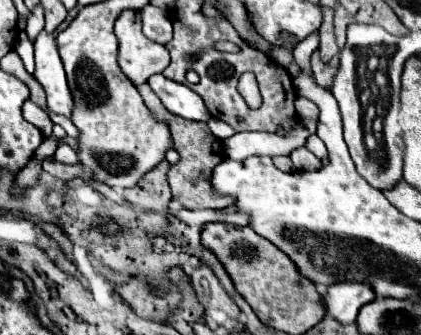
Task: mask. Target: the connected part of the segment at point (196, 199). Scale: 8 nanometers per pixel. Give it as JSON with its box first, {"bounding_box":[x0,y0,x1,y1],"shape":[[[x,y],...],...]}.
{"bounding_box":[137,83,233,209],"shape":[[[147,83],[139,85],[137,89],[139,89],[141,97],[145,99],[145,105],[151,109],[151,113],[155,113],[157,117],[161,117],[169,123],[173,143],[175,143],[175,151],[179,151],[179,155],[181,155],[181,161],[169,169],[169,185],[173,191],[173,201],[179,201],[185,209],[223,209],[223,207],[229,207],[233,203],[233,199],[217,195],[209,185],[211,167],[223,159],[221,141],[209,135],[209,125],[203,121],[187,121],[183,117],[171,115],[161,105],[159,97],[151,91],[151,87]]]}

